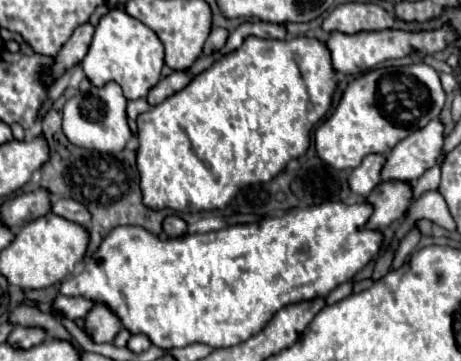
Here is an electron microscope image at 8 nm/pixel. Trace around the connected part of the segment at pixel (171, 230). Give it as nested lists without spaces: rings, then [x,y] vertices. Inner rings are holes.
[[[170,215],[164,219],[164,231],[170,237],[182,237],[182,235],[186,235],[186,229],[188,229],[186,221],[180,219],[178,215]]]

